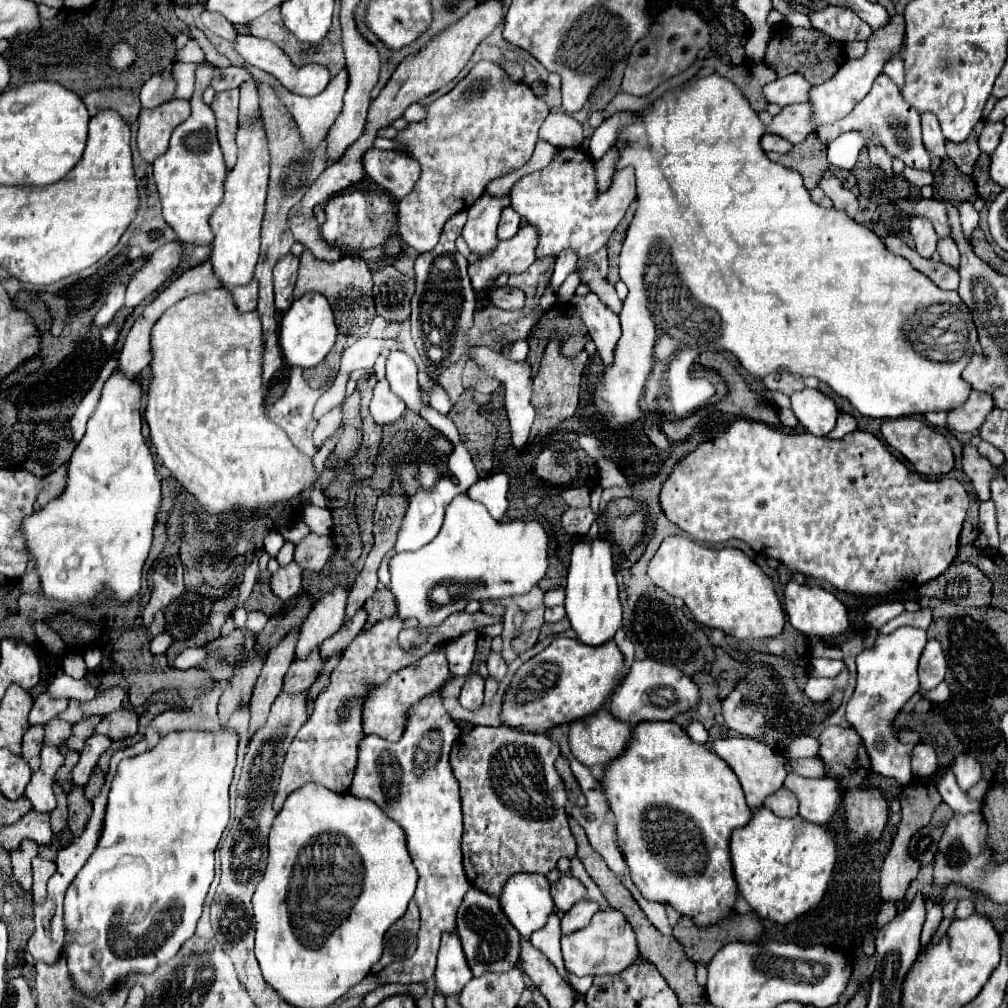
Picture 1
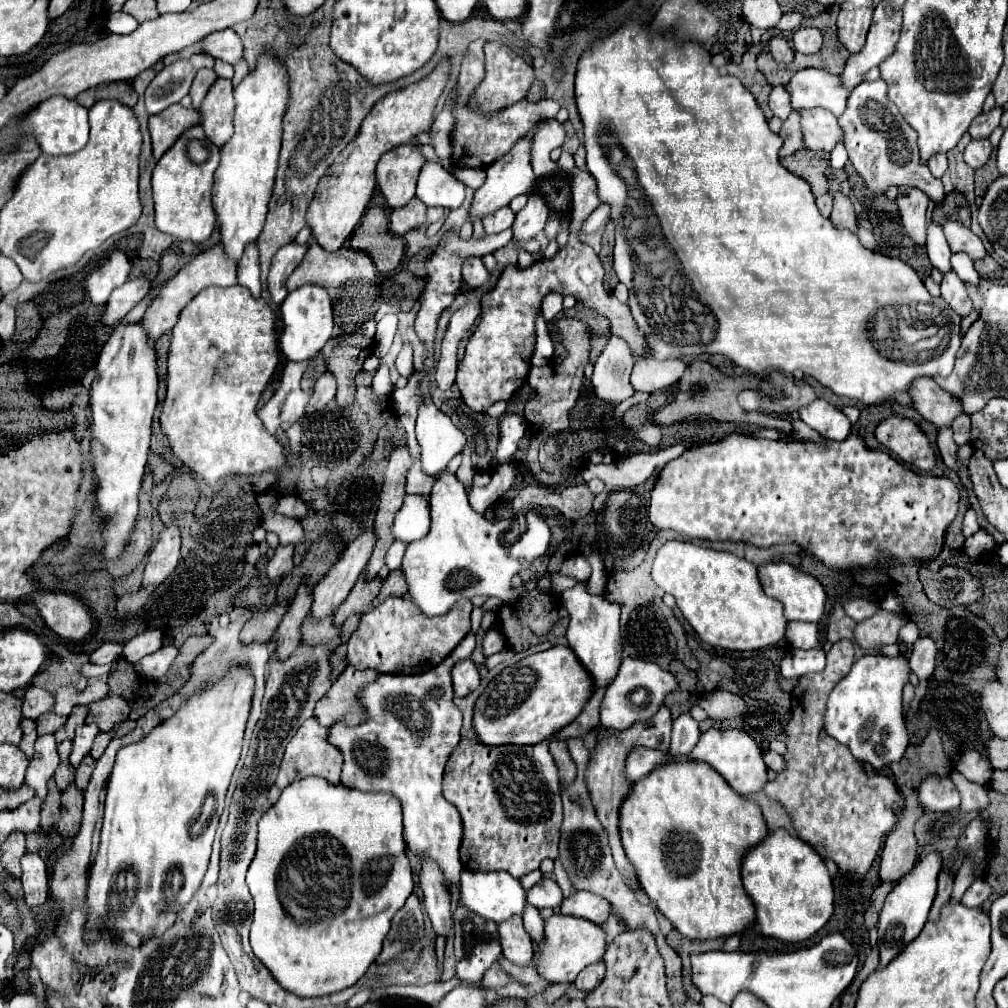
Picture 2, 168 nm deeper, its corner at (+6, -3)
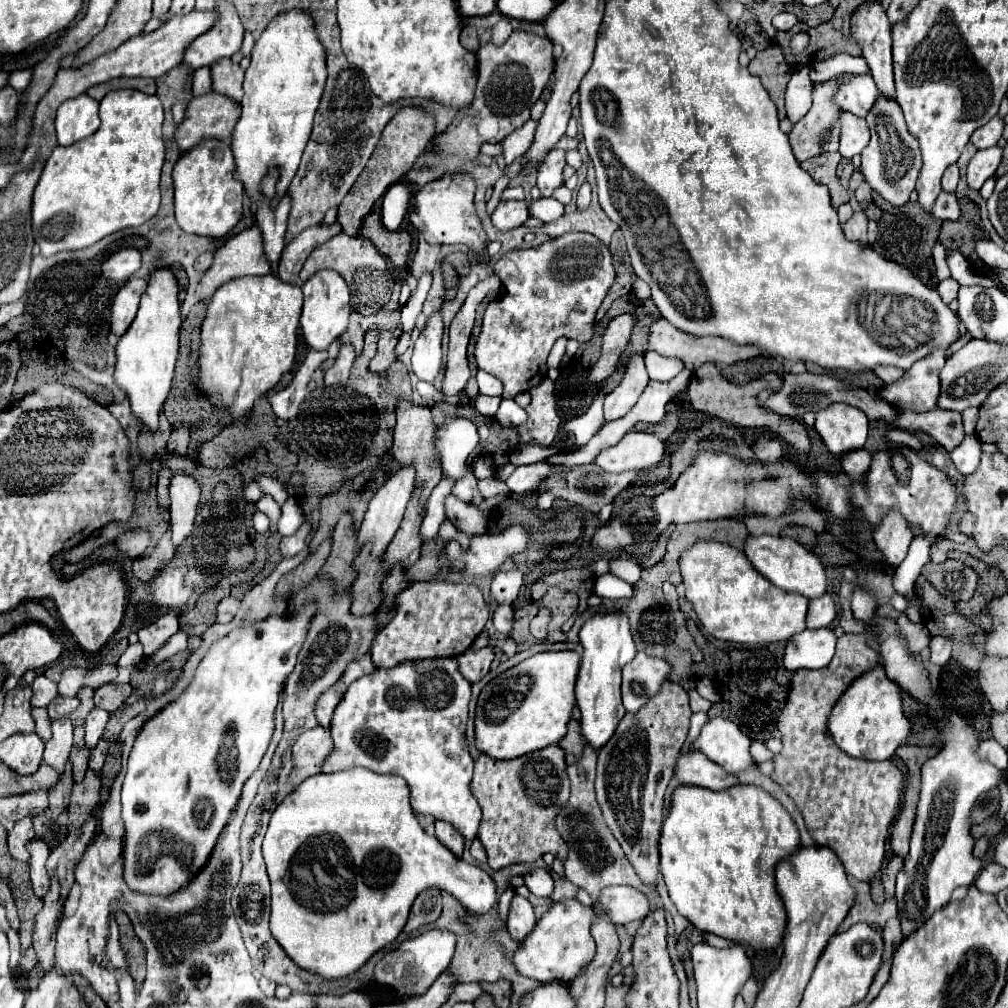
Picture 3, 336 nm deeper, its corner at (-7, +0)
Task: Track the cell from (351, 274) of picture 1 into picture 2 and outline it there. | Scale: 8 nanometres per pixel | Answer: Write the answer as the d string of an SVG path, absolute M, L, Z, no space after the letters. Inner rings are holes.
M312 244L300 262L300 266L290 274L286 286L288 292L302 284L320 284L324 288L336 288L336 326L342 332L354 332L362 328L378 310L378 276L376 266L368 254L354 248L340 248L328 252L318 244Z

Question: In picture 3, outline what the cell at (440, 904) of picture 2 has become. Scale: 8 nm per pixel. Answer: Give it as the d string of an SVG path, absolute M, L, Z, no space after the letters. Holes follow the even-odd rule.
M435 823L435 835L437 835L439 843L445 845L455 857L463 855L461 835L457 835L457 831L453 831L453 827L449 827L449 823Z

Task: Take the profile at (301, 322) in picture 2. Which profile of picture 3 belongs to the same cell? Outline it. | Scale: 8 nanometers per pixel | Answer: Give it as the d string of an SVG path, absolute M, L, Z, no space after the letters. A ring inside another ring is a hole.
M319 271L303 285L303 313L301 313L301 331L305 343L315 351L325 351L331 341L341 337L349 325L351 303L349 303L349 287L345 279L335 271Z

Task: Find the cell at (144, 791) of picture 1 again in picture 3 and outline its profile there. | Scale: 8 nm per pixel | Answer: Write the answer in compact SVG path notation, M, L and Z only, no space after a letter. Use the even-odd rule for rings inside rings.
M305 605L297 615L273 615L259 625L231 631L207 651L183 695L139 731L121 789L121 819L125 827L123 879L133 893L169 897L187 885L207 863L241 795L243 783L253 775L267 751L279 691L295 667L297 651L313 613L313 605Z

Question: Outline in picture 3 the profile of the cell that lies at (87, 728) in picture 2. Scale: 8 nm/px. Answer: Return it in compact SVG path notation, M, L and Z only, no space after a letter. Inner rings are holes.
M97 707L87 715L87 721L85 721L83 727L85 727L85 745L89 749L93 749L97 745L97 741L101 739L107 721L109 721L109 713L101 711Z

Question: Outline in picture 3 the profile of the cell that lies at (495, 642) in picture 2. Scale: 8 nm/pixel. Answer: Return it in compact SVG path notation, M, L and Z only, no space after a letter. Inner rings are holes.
M509 605L505 607L499 607L495 613L493 613L493 625L495 625L495 631L509 637L511 631L513 631L513 609Z

